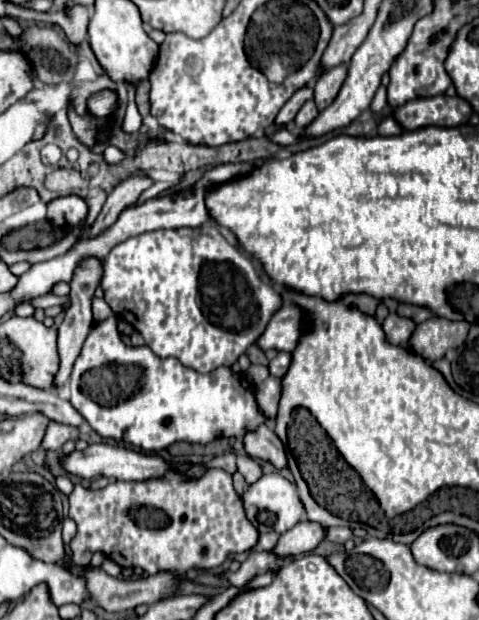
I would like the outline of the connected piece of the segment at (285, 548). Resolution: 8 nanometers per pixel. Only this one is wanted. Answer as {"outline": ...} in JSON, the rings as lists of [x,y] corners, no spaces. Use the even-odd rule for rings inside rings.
{"outline":[[[301,520],[291,530],[283,532],[279,536],[279,540],[271,552],[283,560],[313,552],[325,540],[325,532],[327,532],[327,528],[319,526],[319,522]]]}

